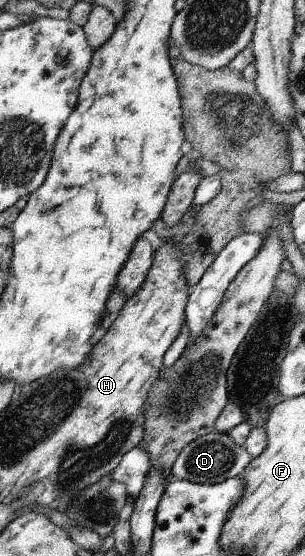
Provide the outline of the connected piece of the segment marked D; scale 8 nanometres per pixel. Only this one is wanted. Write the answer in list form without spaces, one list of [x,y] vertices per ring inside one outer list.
[[[214,430],[185,446],[174,461],[171,471],[174,479],[192,481],[193,483],[216,484],[238,477],[252,459],[243,446],[238,446],[232,440],[229,433],[219,433]]]

